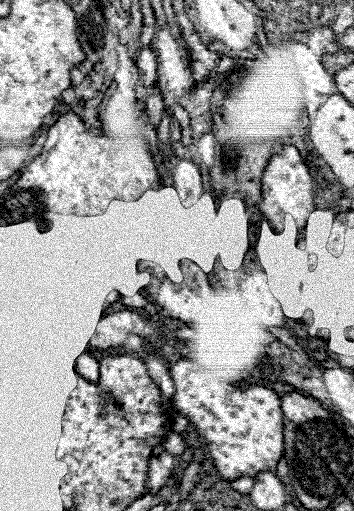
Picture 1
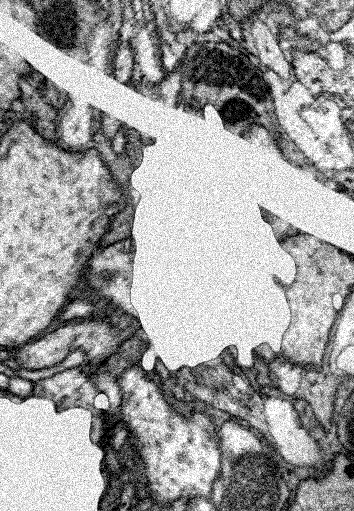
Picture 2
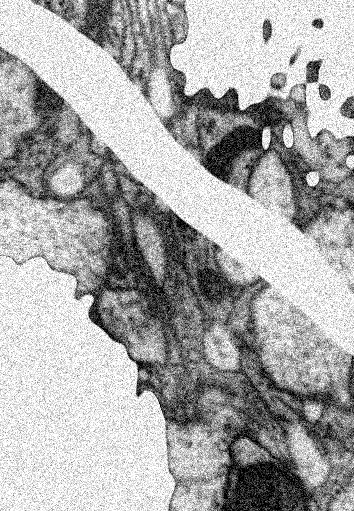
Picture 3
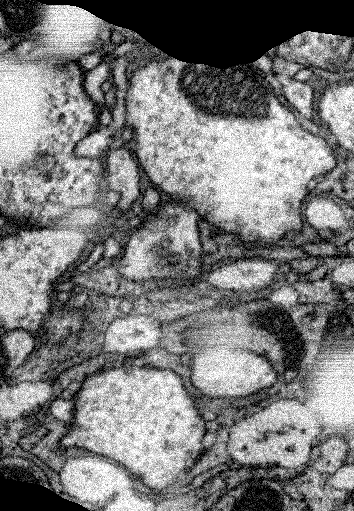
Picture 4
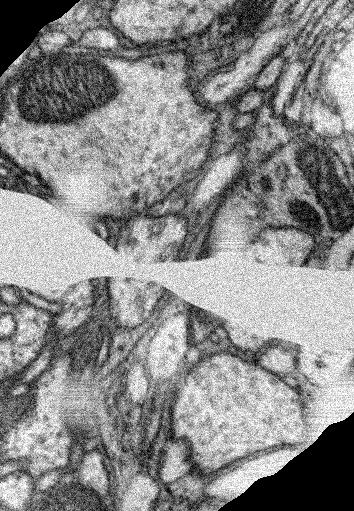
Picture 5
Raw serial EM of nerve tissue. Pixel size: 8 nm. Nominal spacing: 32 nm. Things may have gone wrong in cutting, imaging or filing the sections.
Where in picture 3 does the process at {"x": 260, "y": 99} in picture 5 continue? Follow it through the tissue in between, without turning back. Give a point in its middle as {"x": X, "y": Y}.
{"x": 109, "y": 179}

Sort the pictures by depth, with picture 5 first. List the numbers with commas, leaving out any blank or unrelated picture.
5, 2, 1, 4, 3

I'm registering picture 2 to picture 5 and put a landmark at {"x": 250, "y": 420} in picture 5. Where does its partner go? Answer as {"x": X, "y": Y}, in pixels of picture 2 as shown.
{"x": 311, "y": 290}

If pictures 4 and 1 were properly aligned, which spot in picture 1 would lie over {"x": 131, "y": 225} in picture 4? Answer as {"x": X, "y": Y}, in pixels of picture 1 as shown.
{"x": 157, "y": 315}

